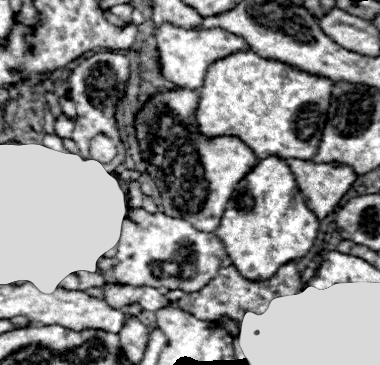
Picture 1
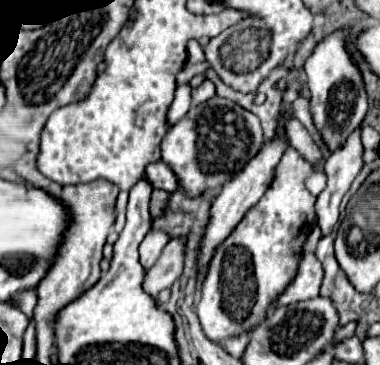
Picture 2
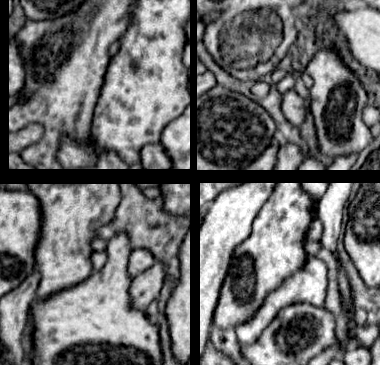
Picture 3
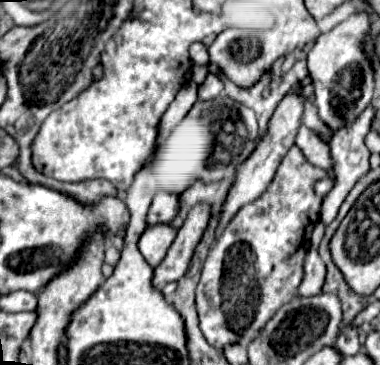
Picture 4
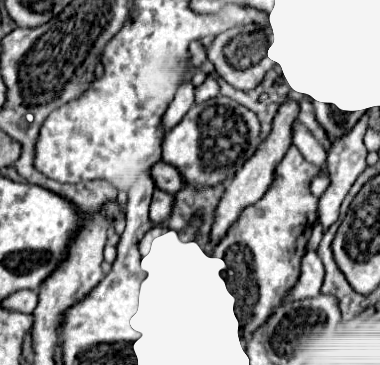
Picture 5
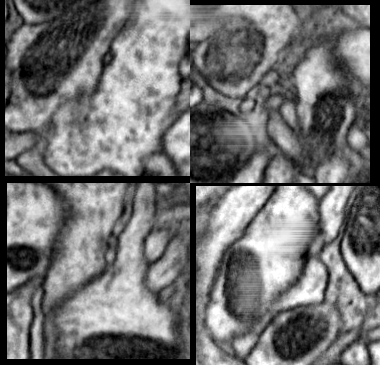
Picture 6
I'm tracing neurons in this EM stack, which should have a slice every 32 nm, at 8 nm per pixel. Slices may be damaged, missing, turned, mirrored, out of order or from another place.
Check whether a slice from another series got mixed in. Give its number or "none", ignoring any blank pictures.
1

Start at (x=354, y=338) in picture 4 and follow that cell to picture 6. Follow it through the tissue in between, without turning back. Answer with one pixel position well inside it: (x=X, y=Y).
(x=357, y=357)

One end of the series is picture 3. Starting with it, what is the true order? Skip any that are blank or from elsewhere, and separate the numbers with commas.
3, 6, 2, 5, 4

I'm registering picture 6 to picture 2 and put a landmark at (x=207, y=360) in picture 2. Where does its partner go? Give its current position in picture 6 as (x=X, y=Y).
(x=213, y=363)

